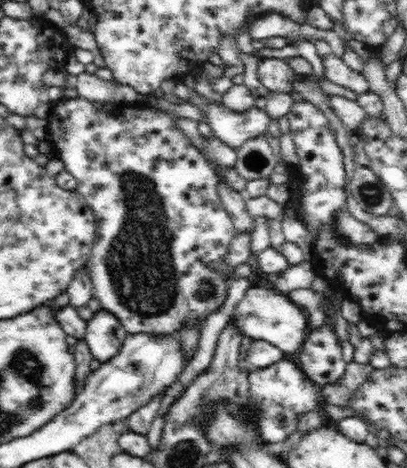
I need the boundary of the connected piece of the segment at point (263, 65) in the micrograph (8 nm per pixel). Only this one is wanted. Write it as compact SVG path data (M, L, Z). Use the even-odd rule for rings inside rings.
M264 58L258 62L258 79L268 90L290 93L294 71L285 59Z

